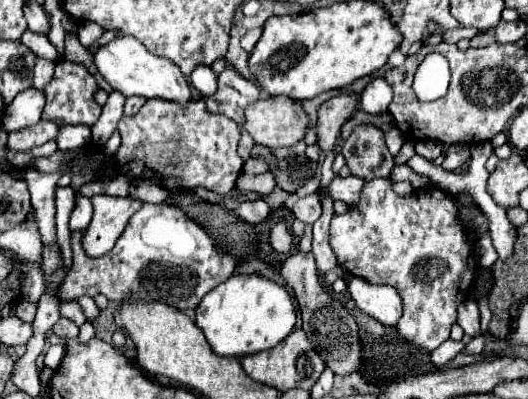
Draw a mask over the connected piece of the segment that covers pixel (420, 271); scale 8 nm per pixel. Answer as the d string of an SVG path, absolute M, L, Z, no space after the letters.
M371 179L371 181L365 183L365 189L361 191L361 201L359 201L359 205L349 207L349 211L343 213L343 215L333 215L333 219L331 219L329 243L331 243L331 249L333 249L339 265L341 265L345 271L349 271L351 275L361 277L361 279L365 279L365 281L369 281L369 283L373 283L373 285L391 285L391 287L395 287L395 289L399 291L399 295L403 297L403 305L405 305L403 317L399 319L399 325L397 325L397 331L399 331L399 335L401 335L405 341L409 341L409 343L413 343L413 345L417 345L417 347L423 347L423 349L427 349L427 351L435 351L441 343L445 343L445 341L449 339L451 325L457 321L457 307L467 299L469 285L471 285L471 281L473 281L473 277L475 277L475 271L477 271L477 257L475 257L475 251L473 251L473 245L471 245L471 235L463 229L463 223L459 221L459 215L457 215L457 213L459 213L459 211L457 211L455 203L453 203L453 197L451 197L449 193L441 191L441 189L435 187L435 185L427 185L427 187L415 189L411 195L401 197L401 195L397 195L397 193L391 189L389 179Z

